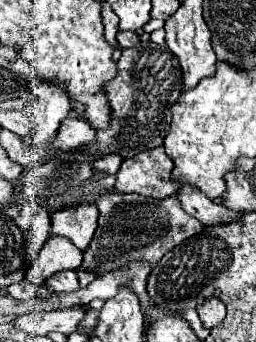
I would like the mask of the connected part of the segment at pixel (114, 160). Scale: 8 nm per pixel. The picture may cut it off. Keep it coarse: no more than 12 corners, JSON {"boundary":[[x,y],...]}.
{"boundary":[[116,155],[96,161],[96,167],[106,173],[116,173],[122,159]]}

